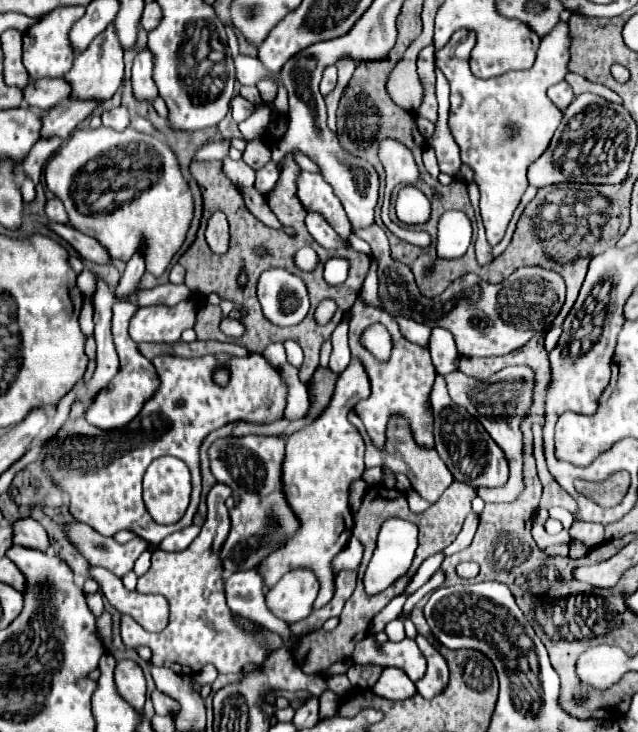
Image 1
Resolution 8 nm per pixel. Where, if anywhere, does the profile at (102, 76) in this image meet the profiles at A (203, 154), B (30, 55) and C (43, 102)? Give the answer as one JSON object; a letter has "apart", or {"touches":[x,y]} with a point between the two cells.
{"A":"apart","B":{"touches":[70,67]},"C":{"touches":[69,87]}}

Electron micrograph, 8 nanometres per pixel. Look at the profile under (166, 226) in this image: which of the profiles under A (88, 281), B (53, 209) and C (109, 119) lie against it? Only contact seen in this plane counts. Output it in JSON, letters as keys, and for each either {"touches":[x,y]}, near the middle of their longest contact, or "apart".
{"A":"apart","B":{"touches":[64,208]},"C":{"touches":[115,128]}}

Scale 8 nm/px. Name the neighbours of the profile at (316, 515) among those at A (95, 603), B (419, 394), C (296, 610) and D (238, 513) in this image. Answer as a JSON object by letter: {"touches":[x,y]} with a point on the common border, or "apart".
{"A":"apart","B":{"touches":[368,379]},"C":{"touches":[295,569]},"D":{"touches":[288,506]}}

